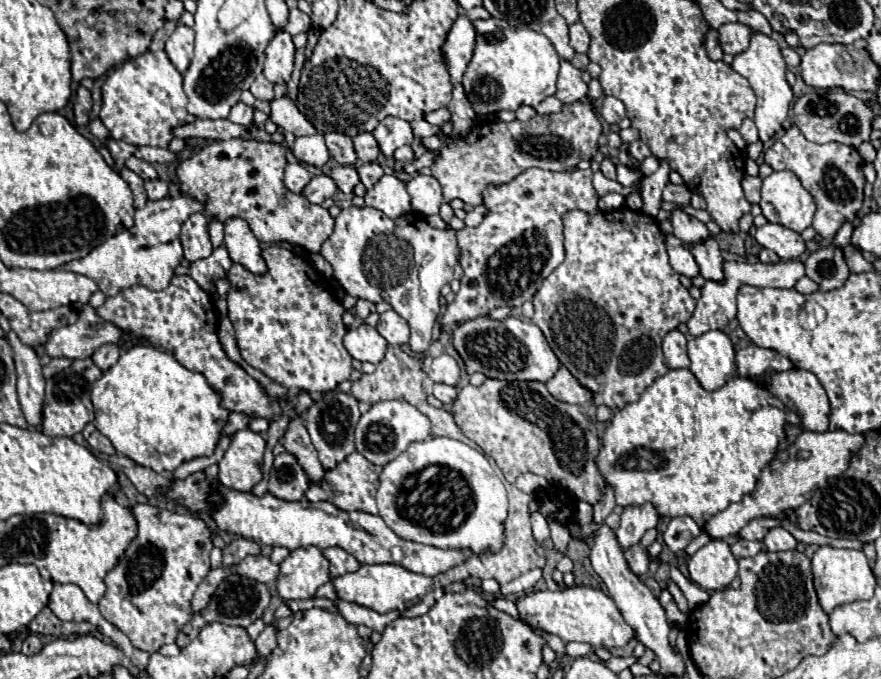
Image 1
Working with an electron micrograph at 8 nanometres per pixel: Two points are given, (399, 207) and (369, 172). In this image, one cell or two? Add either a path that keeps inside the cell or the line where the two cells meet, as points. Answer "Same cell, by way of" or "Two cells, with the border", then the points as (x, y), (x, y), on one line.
Two cells, with the border (367, 190), (371, 189), (374, 186), (374, 183), (376, 183), (376, 181), (379, 181), (387, 172)

